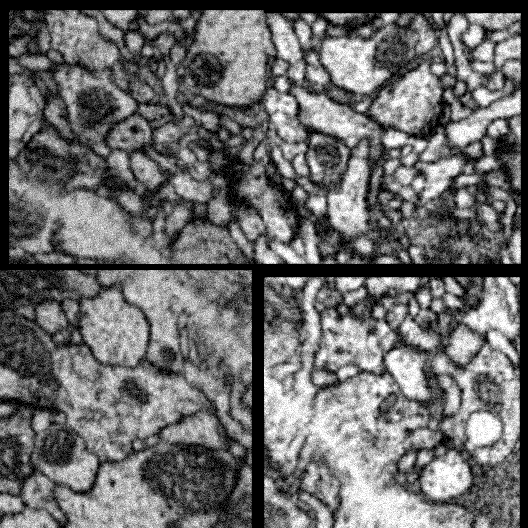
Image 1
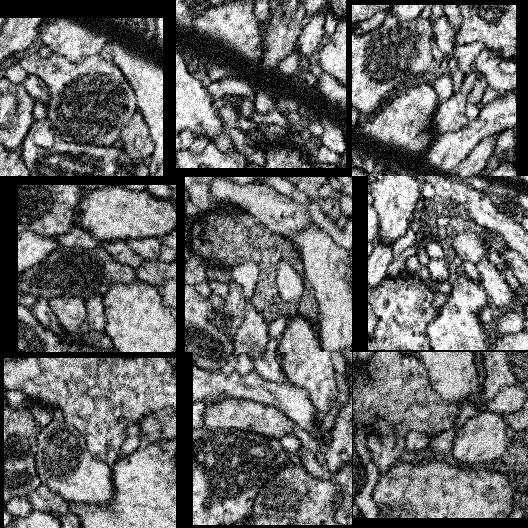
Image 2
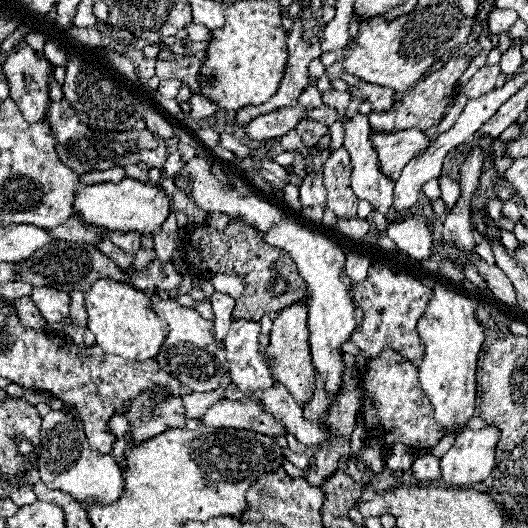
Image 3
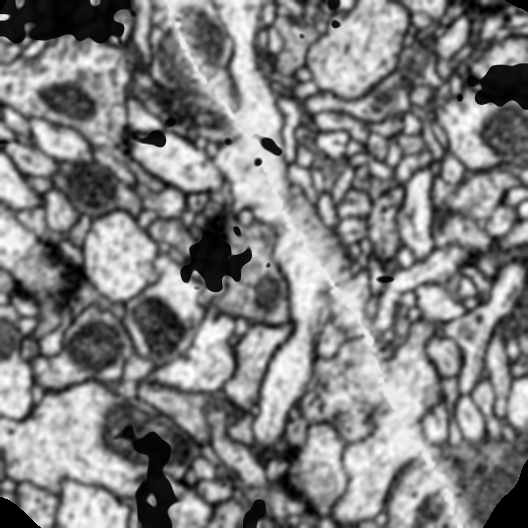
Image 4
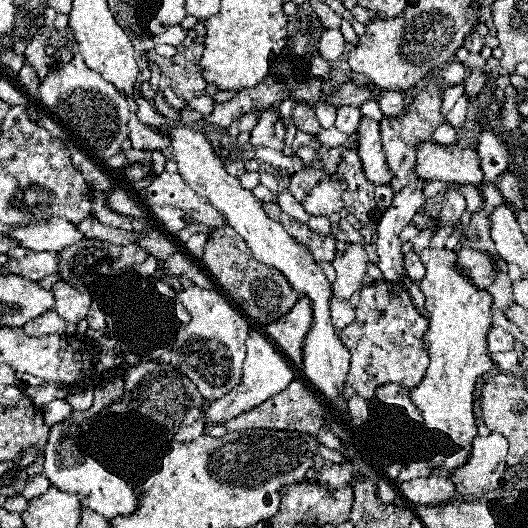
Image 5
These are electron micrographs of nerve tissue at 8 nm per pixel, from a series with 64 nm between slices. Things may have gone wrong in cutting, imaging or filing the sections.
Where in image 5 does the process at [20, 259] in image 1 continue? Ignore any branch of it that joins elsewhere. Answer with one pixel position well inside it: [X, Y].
[53, 236]

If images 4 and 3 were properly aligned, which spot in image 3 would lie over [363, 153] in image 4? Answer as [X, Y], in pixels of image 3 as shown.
[299, 142]

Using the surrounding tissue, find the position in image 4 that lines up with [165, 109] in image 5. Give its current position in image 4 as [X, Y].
[263, 71]

